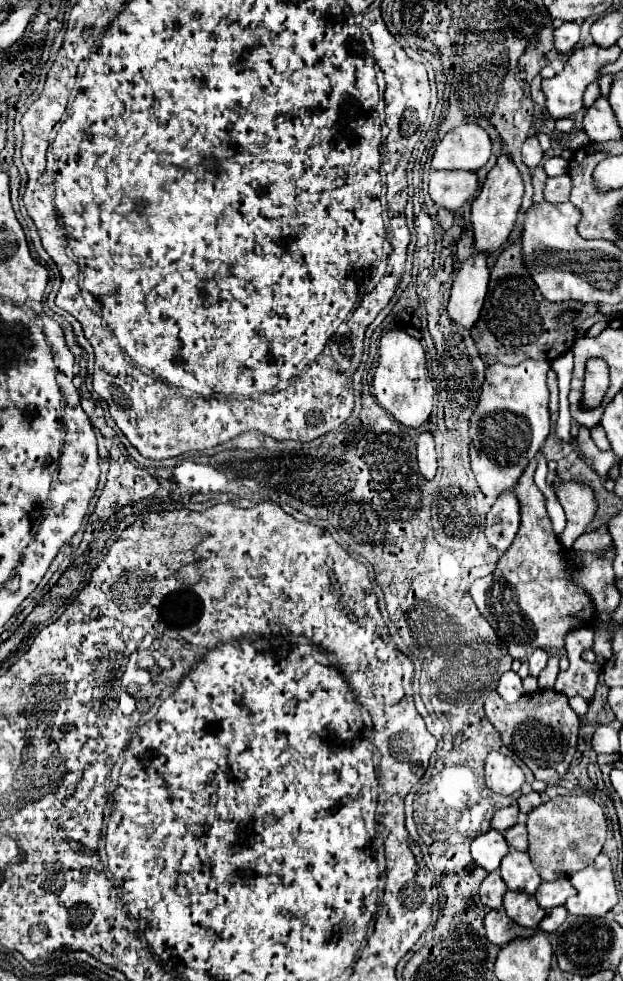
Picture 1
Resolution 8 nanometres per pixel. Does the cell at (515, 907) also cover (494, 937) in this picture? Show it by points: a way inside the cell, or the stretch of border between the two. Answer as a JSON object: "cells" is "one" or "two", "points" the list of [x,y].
{"cells":"two","points":[[502,909],[505,910],[507,916],[509,916],[509,918],[513,920],[514,923],[518,924],[518,927],[537,930]]}

